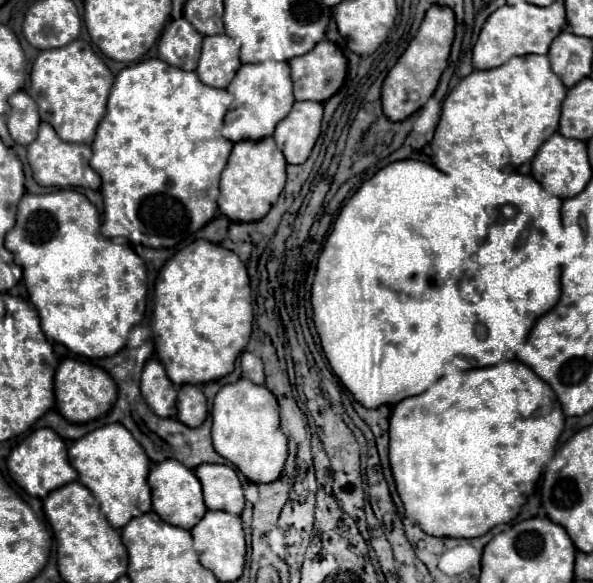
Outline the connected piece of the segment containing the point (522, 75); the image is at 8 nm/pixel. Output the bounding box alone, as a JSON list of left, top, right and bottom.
[432,55,566,173]

